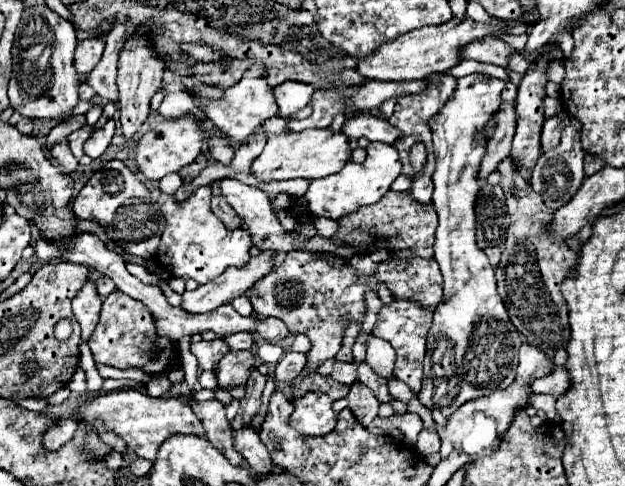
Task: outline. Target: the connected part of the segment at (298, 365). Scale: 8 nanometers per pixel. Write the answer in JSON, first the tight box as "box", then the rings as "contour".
{"box":[274,353,306,383],"contour":[[[286,353],[282,357],[282,361],[276,365],[274,369],[274,381],[276,383],[290,383],[304,367],[304,359],[306,355],[304,353],[296,353],[296,355],[290,355]]]}

